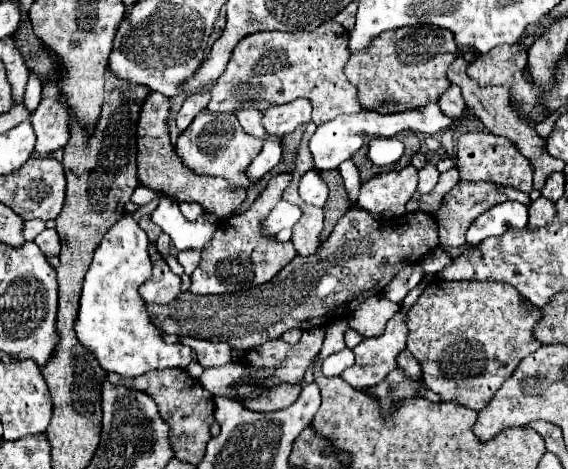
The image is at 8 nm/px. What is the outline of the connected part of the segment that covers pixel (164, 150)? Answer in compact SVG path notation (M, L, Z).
M152 92L142 106L138 120L138 178L142 180L142 184L162 192L168 198L174 198L176 202L184 202L184 200L198 202L204 208L204 212L216 214L220 220L230 218L244 202L246 190L230 188L230 184L226 184L226 180L222 178L196 176L194 172L190 172L190 168L182 164L180 156L174 150L174 144L170 142L168 112L170 112L170 102L166 96L158 92Z

